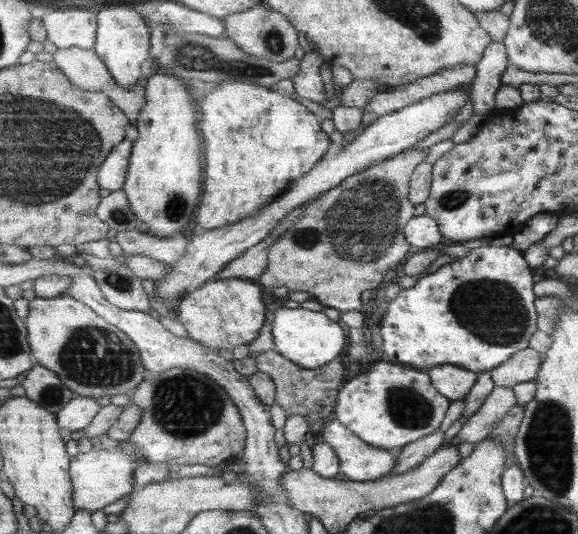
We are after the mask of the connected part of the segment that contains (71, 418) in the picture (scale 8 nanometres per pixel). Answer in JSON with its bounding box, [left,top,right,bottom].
[59,396,103,432]

